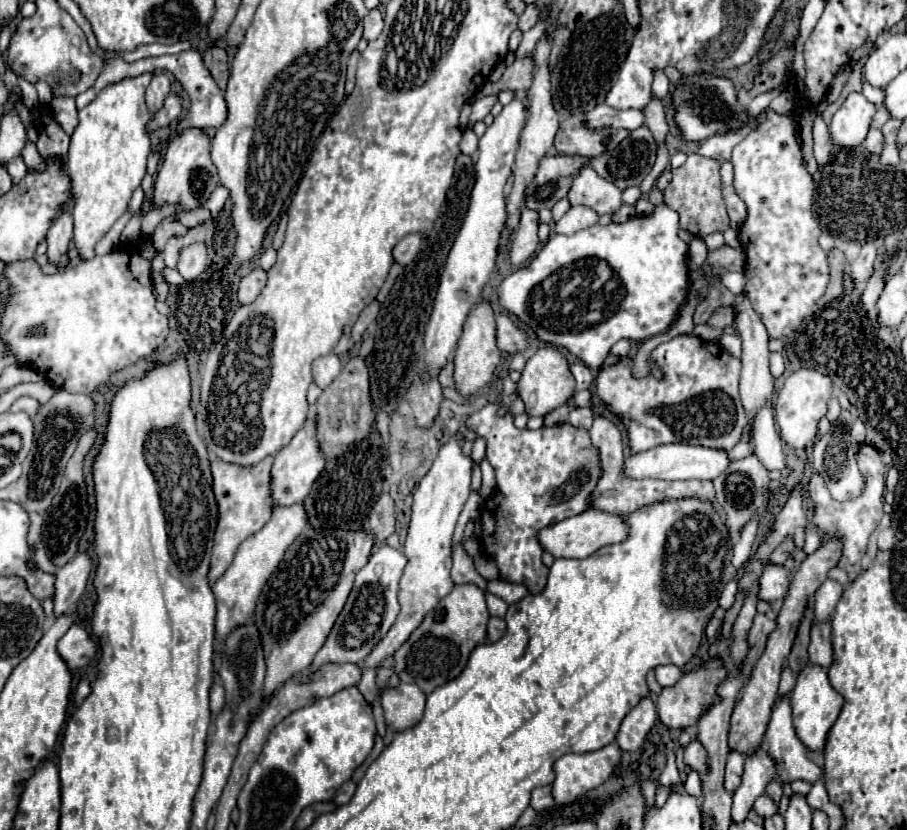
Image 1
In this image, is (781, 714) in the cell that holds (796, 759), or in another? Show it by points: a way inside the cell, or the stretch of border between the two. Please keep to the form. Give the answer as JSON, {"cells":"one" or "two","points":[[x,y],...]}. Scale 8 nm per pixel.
{"cells":"one","points":[[795,754]]}

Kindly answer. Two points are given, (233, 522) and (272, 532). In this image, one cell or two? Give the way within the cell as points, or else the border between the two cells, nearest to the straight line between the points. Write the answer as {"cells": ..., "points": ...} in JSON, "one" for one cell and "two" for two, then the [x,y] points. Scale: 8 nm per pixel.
{"cells":"two","points":[[211,585],[215,584],[231,566],[239,545],[265,526],[265,523],[271,518],[272,510]]}

